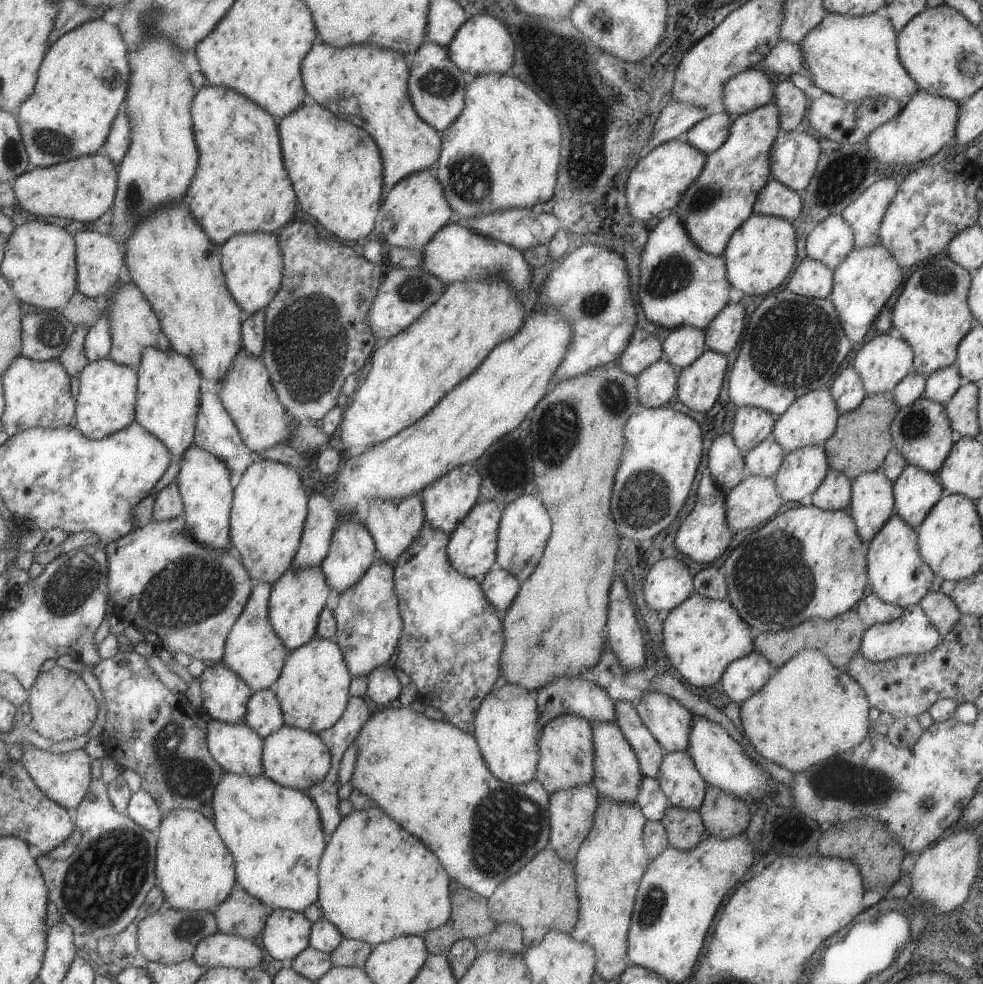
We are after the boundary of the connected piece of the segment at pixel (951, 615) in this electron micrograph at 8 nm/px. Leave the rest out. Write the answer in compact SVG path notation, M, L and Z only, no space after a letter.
M929 591L919 600L918 605L941 636L951 630L962 615L951 598L939 591Z

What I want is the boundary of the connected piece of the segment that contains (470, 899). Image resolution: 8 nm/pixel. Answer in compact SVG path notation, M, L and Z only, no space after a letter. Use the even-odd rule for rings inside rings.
M458 885L450 892L451 912L447 922L421 935L427 952L444 955L456 940L473 941L491 932L495 922L488 913L488 902L471 889Z

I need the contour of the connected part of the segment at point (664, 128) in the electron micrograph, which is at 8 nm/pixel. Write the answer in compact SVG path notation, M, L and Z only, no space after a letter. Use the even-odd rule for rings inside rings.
M671 102L661 112L654 122L649 138L644 144L645 153L667 141L673 141L679 134L689 130L696 122L708 117L705 109L693 105Z

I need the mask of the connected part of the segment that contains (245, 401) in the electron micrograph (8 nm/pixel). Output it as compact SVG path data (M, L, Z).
M264 309L256 310L254 313L245 314L240 322L240 344L235 356L232 358L231 364L227 372L218 380L217 398L221 401L223 408L227 414L230 414L233 424L238 430L239 436L243 444L253 453L254 458L262 450L278 445L279 443L288 442L288 434L290 433L290 422L294 420L283 410L278 401L276 392L271 384L267 369L261 362L260 354L263 352L264 345Z

